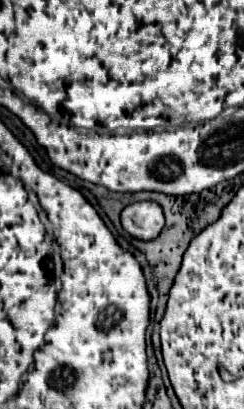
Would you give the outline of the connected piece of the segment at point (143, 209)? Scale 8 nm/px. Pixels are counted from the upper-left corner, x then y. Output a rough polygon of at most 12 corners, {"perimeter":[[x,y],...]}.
{"perimeter":[[135,202],[121,212],[123,230],[155,240],[165,224],[155,202]]}

